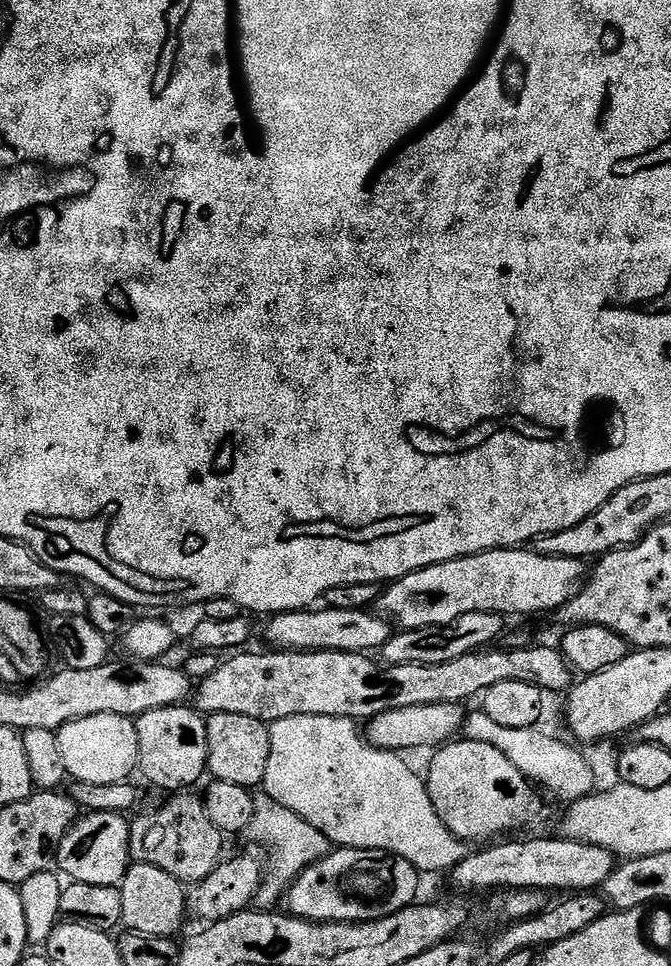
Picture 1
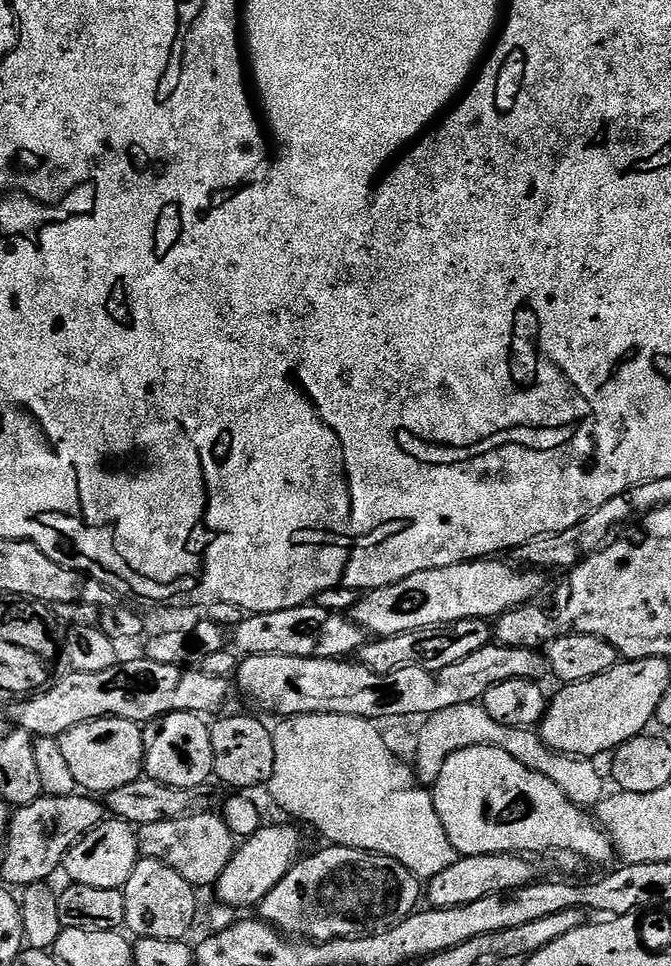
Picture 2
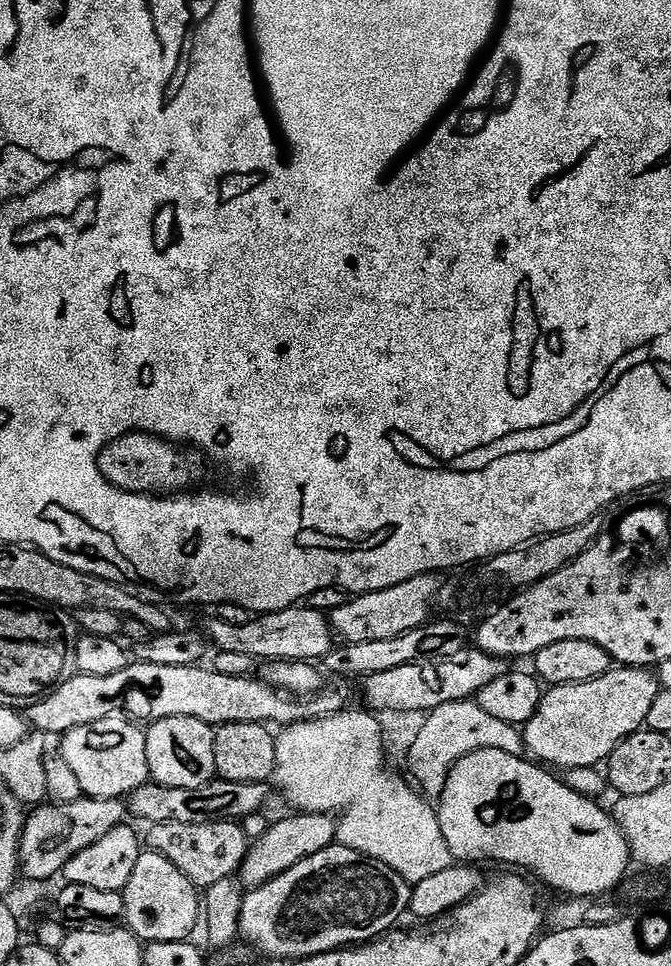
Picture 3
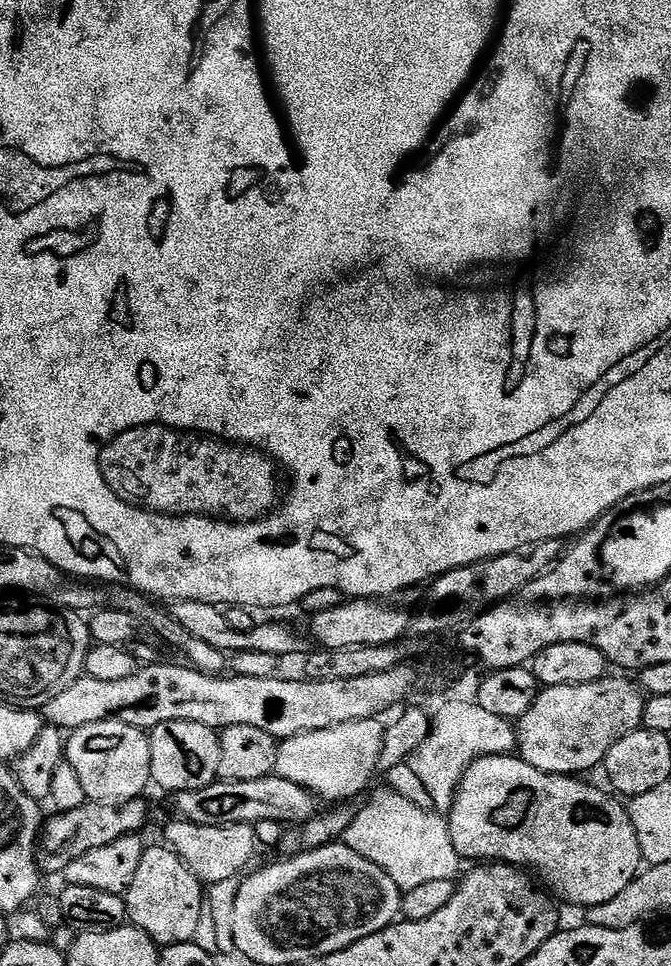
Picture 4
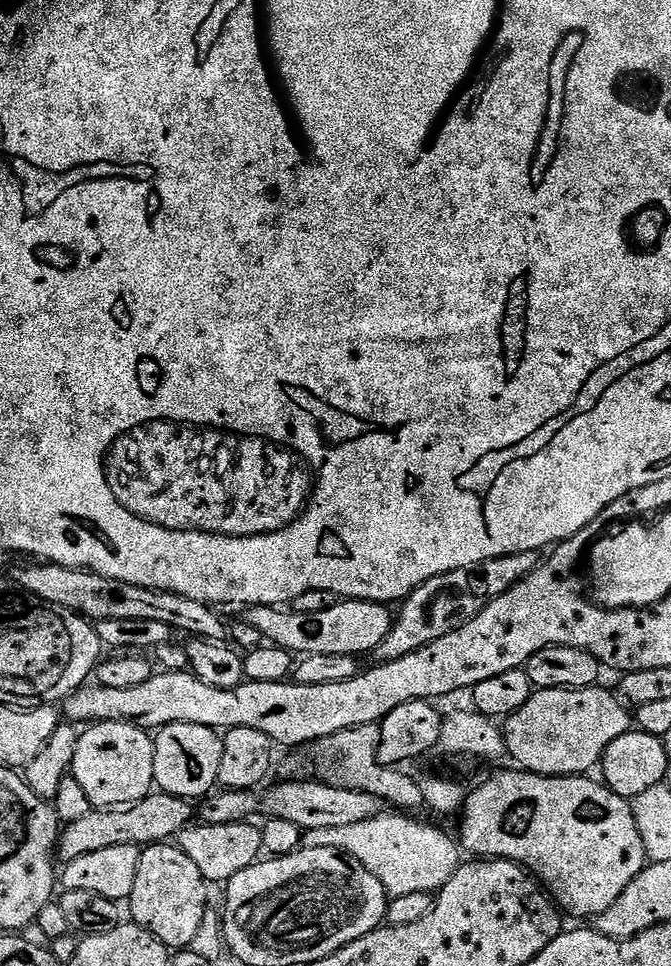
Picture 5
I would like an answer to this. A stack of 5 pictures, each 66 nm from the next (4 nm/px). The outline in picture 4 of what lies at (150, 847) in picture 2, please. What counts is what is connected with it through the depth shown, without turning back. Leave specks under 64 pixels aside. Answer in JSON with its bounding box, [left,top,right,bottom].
[163,819,258,886]

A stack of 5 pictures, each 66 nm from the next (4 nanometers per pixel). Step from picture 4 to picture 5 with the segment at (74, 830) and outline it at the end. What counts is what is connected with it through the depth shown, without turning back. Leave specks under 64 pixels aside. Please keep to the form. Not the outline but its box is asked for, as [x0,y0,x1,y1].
[58,791,194,862]

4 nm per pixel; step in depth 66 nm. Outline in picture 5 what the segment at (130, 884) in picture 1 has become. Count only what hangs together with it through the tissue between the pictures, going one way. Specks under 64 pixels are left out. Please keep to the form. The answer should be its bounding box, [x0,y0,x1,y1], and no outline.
[126,843,210,950]

